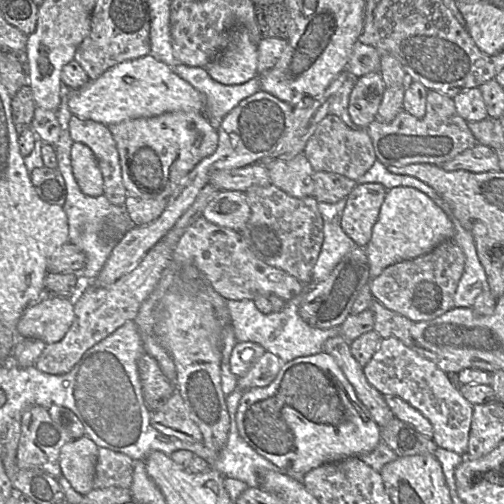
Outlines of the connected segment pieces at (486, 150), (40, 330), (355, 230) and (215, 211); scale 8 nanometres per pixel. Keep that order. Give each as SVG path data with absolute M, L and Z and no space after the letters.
M479 143L438 166L448 172L459 170L472 173L499 171L498 157L495 150Z
M43 296L23 312L16 333L20 337L43 341L46 345L64 338L74 320L74 299Z
M367 183L357 184L346 197L346 204L341 218L341 227L357 246L365 248L369 243L373 226L378 219L386 193L387 190L381 184Z
M219 190L207 203L202 217L221 227L241 232L251 215L251 209L245 192Z

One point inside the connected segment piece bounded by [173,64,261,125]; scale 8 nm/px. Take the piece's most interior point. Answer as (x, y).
(220, 99)

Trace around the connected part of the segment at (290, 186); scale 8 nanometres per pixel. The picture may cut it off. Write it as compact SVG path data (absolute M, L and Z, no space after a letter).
M304 153L298 154L295 157L288 160L260 160L260 161L266 161L267 165L265 167L269 172L271 183L280 188L281 190L285 191L287 194L297 198L303 198L313 195L314 183L312 176L314 174L314 170L310 162L308 161L307 157L304 155Z

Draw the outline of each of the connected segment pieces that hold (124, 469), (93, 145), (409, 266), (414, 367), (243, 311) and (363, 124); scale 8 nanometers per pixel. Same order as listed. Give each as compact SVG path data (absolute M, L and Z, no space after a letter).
M99 447L93 488L113 486L129 489L132 484L133 469L133 459L128 455Z
M72 114L69 133L74 142L83 143L93 151L103 175L104 195L109 202L125 205L128 191L123 184L119 152L110 128Z
M452 240L440 243L430 252L385 268L370 281L373 299L385 308L412 321L433 320L453 308L453 296L465 267L465 255Z
M391 337L380 341L371 360L363 367L363 373L383 396L397 396L426 417L433 427L433 441L438 447L466 455L473 405L433 362Z
M298 296L287 301L281 311L264 314L252 300L227 300L227 308L236 340L259 344L284 362L320 353L323 351L323 345L327 339L340 334L340 327L328 329L311 327L299 314L300 304L301 296Z
M380 73L356 79L348 103L348 113L355 127L365 129L377 118L385 89Z

